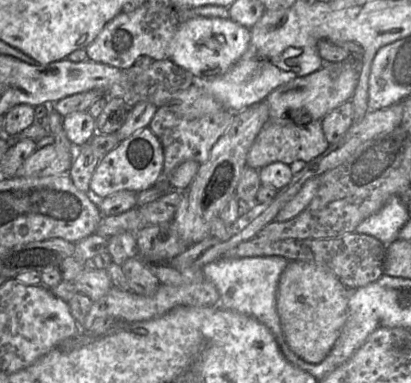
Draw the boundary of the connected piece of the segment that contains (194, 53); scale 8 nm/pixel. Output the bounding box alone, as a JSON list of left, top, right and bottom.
[170,17,251,81]

